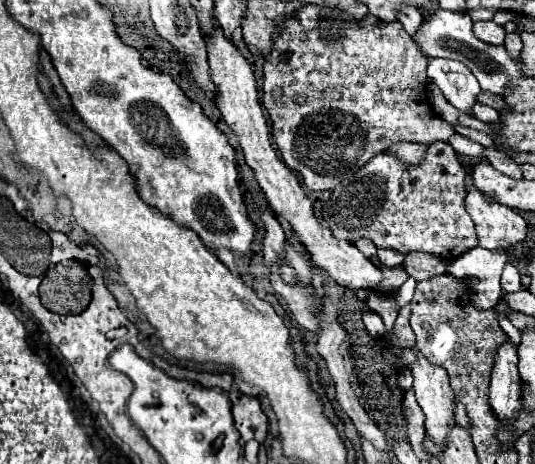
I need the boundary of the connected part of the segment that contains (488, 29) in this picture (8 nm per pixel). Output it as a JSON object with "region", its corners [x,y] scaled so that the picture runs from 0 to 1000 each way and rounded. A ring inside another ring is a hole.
{"region":[[[890,45],[886,50],[886,75],[897,88],[908,88],[912,97],[938,97],[946,67],[938,54],[927,54],[923,45]]]}

